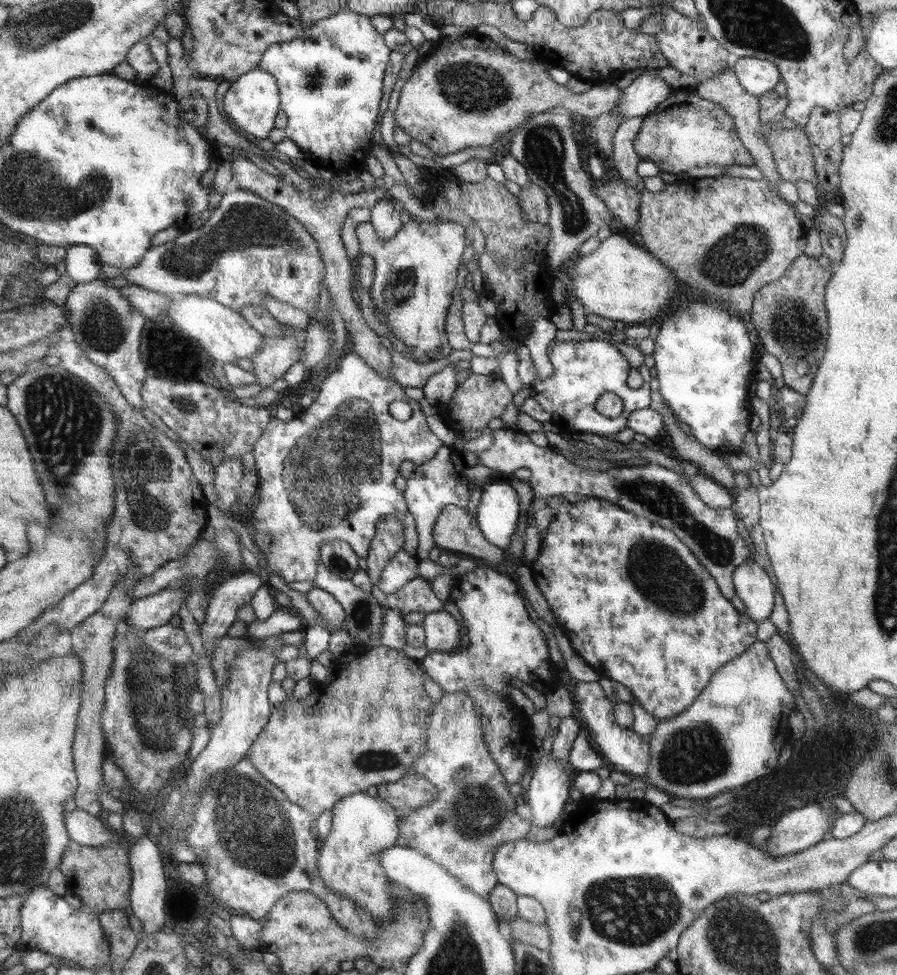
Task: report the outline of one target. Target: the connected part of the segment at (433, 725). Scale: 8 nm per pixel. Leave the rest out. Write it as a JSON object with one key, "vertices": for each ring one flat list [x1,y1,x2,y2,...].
{"vertices":[[453,692,434,699,431,720,427,721,427,748,411,766,410,774,427,778,439,790,437,799,422,808,413,810,406,818,399,819,399,831,408,840,408,847,419,850,434,862,440,863,450,874,460,879,473,893,487,900,499,884,493,866,495,850,512,840,524,839,530,832,531,822,525,821,514,810,514,802,504,786,502,770,488,749,480,725,478,705,467,692]]}

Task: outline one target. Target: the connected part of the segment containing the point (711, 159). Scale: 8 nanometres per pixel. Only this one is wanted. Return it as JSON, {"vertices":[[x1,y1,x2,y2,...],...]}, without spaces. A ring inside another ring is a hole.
{"vertices":[[673,89,671,95,658,109,643,118,642,127,634,138,635,151,642,159,653,160,661,171,680,178,688,170,703,166,748,166,752,155,744,148,736,133,732,117,719,104,702,98,695,89]]}

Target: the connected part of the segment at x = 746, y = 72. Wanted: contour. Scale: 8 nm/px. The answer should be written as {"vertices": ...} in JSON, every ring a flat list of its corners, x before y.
{"vertices":[[740,58,732,68,739,85,752,96,760,96,781,80,778,67,774,63,758,58]]}

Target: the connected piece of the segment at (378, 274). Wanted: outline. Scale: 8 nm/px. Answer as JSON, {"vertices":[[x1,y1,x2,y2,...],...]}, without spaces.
{"vertices":[[412,218,387,241,376,236,371,221,357,224,356,233,360,254,369,254,376,263,371,284,375,308,386,311,389,335,410,348,411,352,404,355,422,363,426,356,441,348,440,340,446,336,446,316,452,306,460,258,466,246,464,228,451,221,422,223]]}

